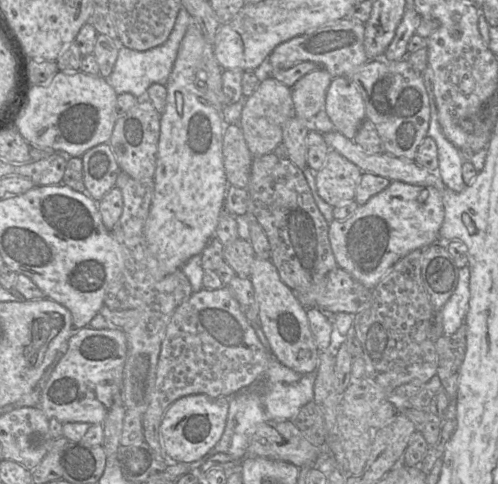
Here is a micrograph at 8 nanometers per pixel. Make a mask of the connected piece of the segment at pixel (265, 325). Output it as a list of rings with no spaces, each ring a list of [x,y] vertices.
[[[254,259],[250,280],[259,304],[259,323],[269,341],[272,355],[283,365],[297,373],[316,371],[319,349],[316,346],[307,317],[307,309],[296,298],[296,293],[280,279],[272,261]]]

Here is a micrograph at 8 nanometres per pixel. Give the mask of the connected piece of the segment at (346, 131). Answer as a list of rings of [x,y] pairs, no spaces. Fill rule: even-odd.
[[[334,77],[327,90],[324,111],[335,130],[353,140],[366,119],[365,104],[356,85],[346,77]]]

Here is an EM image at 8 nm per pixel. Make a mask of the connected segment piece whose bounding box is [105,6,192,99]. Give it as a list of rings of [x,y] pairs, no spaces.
[[[182,6],[168,39],[162,45],[145,51],[132,50],[122,45],[118,49],[118,56],[112,73],[105,78],[107,83],[118,95],[131,93],[138,99],[144,98],[147,89],[154,83],[165,86],[173,69],[180,43],[191,21],[190,14]]]

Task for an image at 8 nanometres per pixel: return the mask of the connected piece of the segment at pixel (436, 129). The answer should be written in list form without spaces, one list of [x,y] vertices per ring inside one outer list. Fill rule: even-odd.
[[[429,66],[422,73],[422,77],[430,105],[427,136],[436,142],[438,150],[437,173],[448,188],[455,192],[461,192],[466,186],[462,177],[462,165],[465,159],[463,159],[462,152],[444,136],[441,130],[433,91],[433,71]]]

